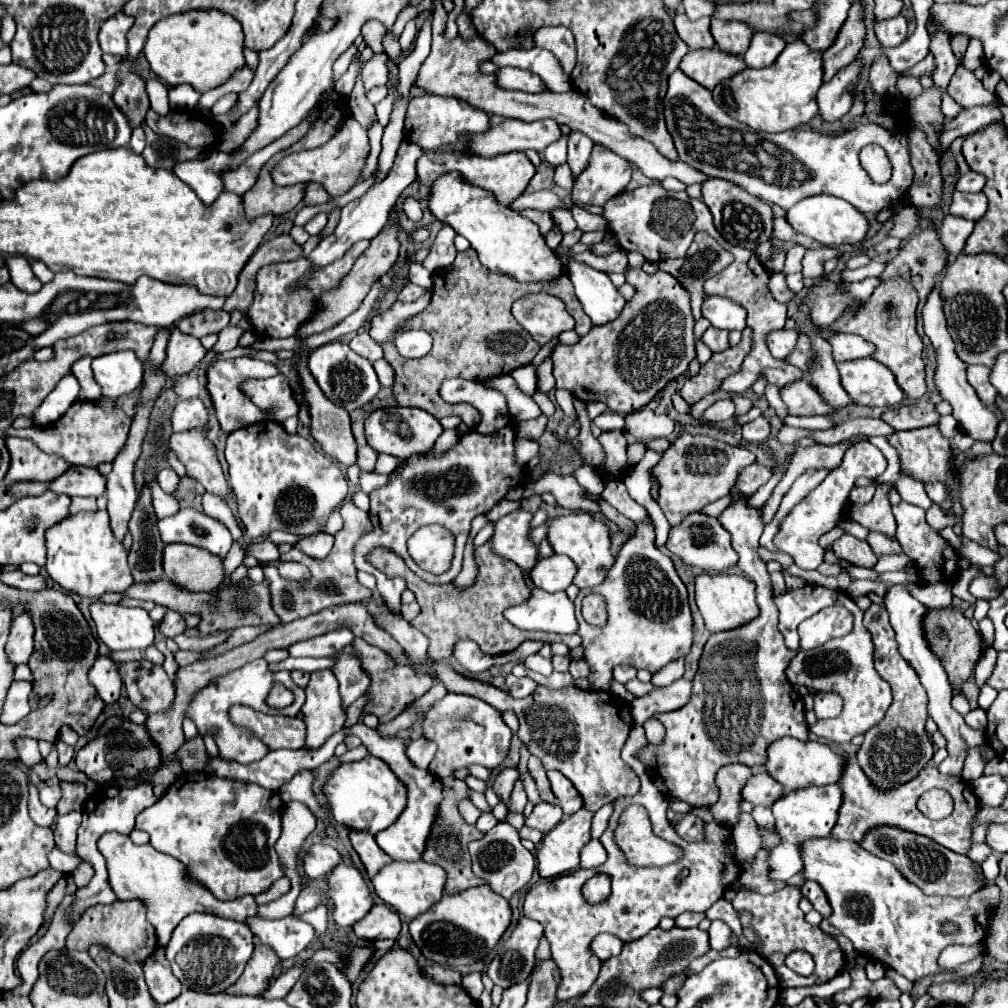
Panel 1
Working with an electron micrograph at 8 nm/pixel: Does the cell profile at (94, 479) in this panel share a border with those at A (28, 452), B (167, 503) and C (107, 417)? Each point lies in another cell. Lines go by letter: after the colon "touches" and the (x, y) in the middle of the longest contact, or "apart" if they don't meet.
A: touches (60, 474)
B: apart
C: touches (84, 465)

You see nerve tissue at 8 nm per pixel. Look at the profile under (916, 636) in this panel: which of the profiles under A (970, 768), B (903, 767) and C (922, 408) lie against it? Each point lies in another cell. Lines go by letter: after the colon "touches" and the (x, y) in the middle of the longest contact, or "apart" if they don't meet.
A: touches (965, 759)
B: touches (907, 659)
C: apart

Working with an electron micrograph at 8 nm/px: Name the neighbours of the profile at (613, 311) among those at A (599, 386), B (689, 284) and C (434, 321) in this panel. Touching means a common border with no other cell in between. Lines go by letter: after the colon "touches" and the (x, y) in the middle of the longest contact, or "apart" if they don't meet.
A: touches (613, 319)
B: apart
C: touches (578, 299)

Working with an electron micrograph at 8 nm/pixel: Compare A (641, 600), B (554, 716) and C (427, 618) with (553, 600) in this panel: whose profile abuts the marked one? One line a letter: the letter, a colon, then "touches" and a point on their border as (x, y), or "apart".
A: touches (575, 616)
B: apart
C: touches (531, 630)

